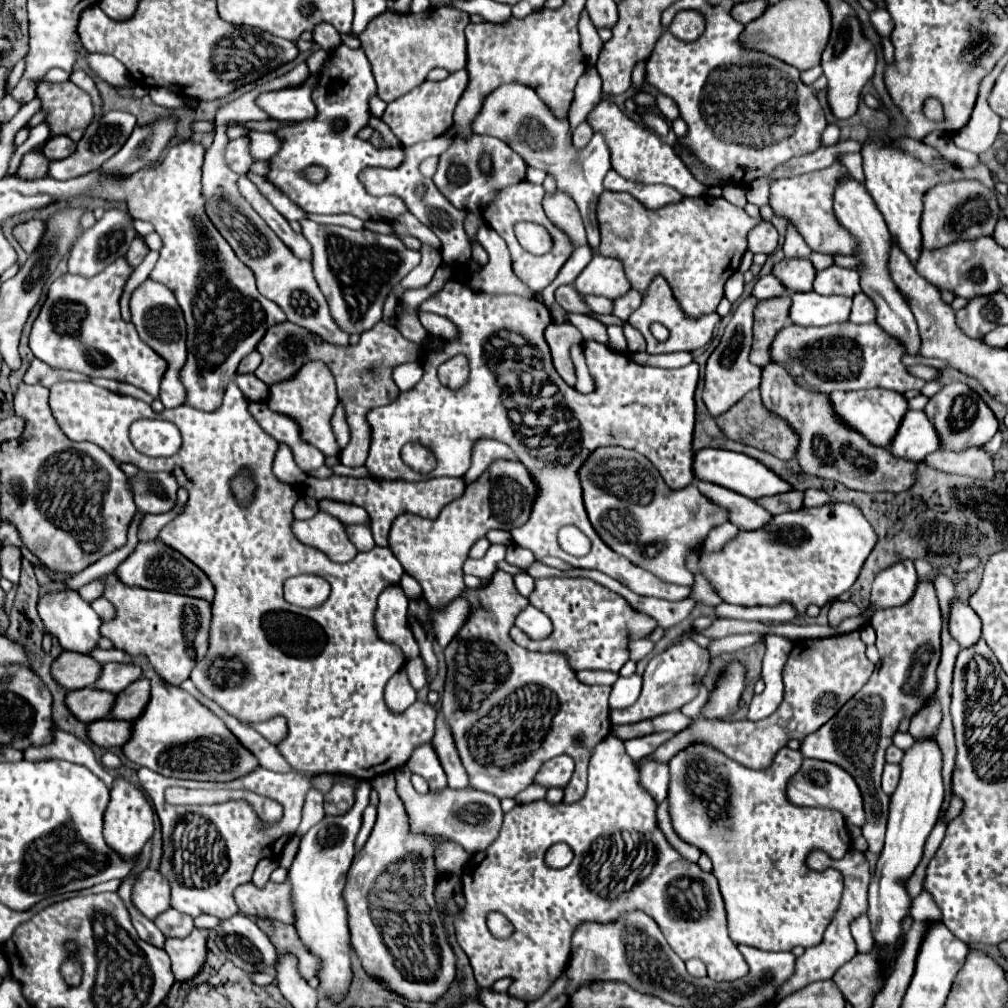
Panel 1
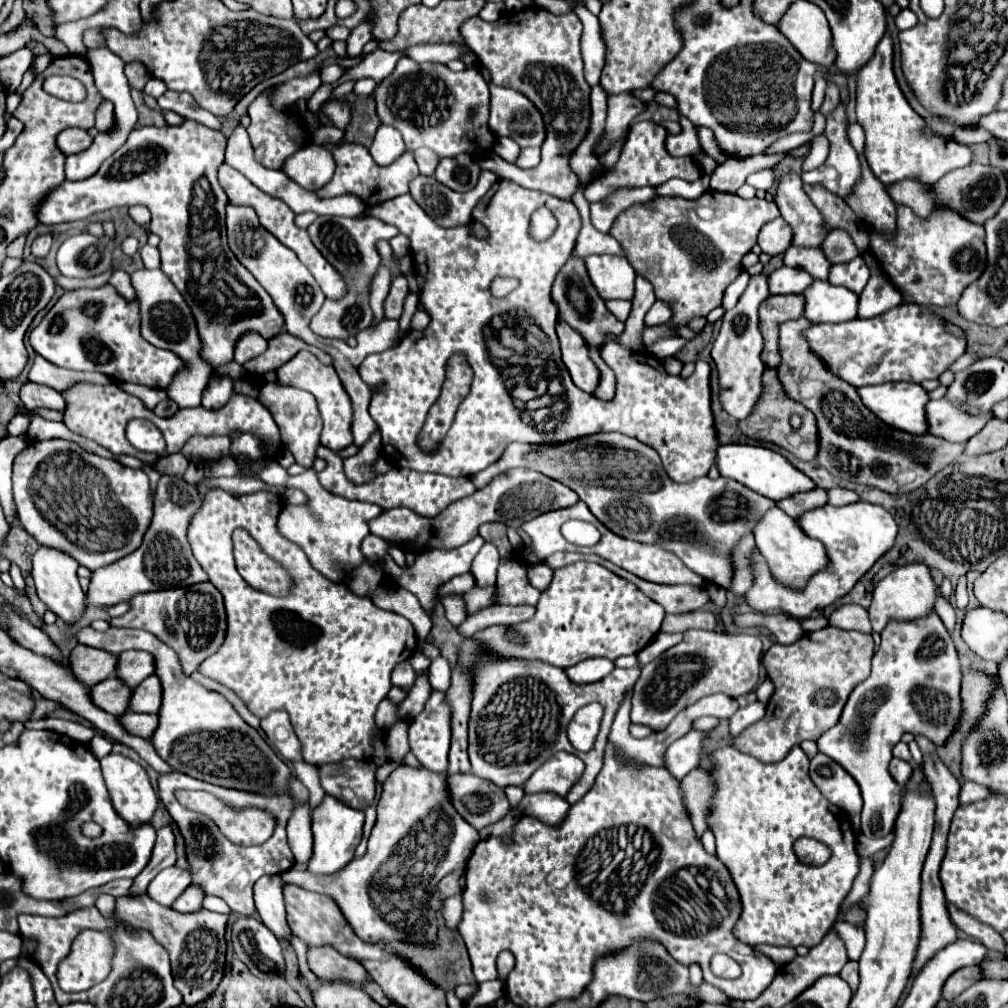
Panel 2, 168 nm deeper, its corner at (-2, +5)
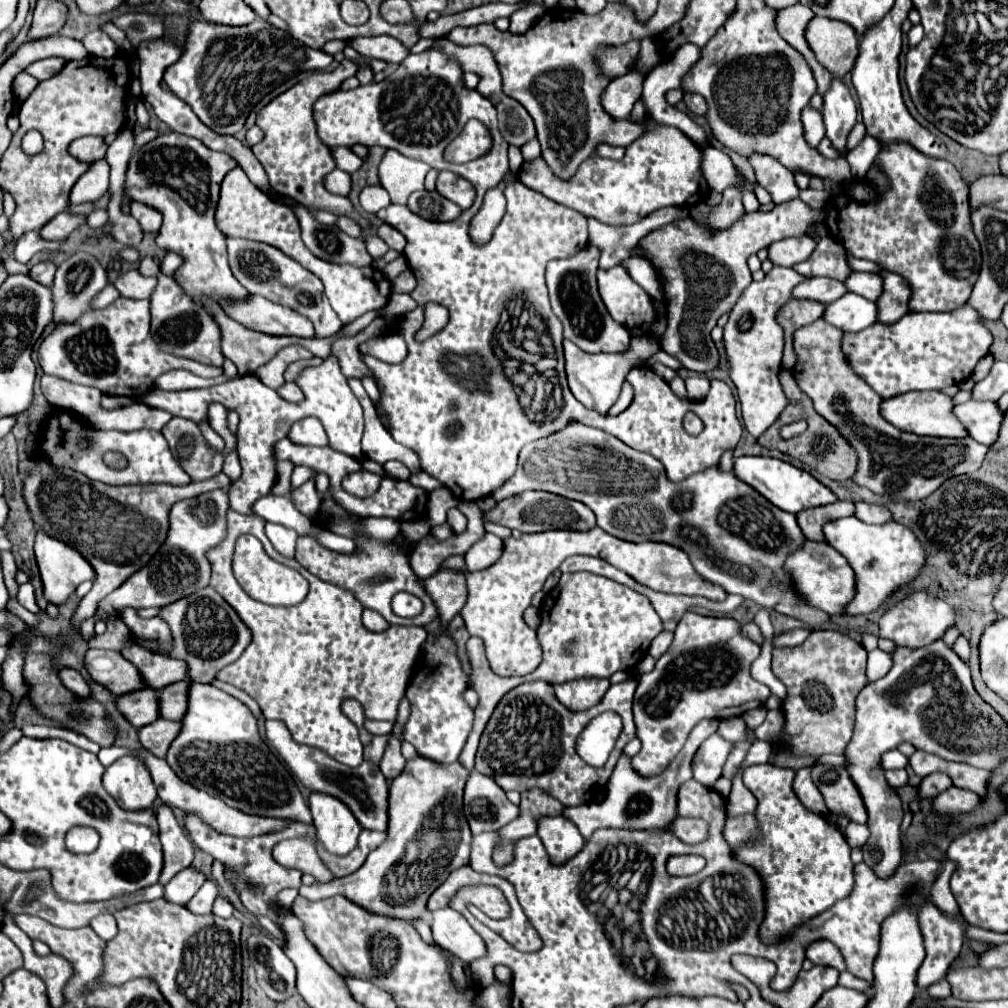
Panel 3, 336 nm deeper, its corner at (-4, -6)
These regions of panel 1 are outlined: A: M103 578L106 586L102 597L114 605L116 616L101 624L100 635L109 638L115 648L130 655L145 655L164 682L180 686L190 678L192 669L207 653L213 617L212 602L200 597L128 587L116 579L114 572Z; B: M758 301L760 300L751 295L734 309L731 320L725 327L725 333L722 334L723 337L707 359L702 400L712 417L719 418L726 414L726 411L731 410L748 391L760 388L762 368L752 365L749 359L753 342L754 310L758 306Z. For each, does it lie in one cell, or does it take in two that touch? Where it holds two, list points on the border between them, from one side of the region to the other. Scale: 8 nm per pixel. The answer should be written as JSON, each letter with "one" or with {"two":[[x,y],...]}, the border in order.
{"A":"one","B":"one"}

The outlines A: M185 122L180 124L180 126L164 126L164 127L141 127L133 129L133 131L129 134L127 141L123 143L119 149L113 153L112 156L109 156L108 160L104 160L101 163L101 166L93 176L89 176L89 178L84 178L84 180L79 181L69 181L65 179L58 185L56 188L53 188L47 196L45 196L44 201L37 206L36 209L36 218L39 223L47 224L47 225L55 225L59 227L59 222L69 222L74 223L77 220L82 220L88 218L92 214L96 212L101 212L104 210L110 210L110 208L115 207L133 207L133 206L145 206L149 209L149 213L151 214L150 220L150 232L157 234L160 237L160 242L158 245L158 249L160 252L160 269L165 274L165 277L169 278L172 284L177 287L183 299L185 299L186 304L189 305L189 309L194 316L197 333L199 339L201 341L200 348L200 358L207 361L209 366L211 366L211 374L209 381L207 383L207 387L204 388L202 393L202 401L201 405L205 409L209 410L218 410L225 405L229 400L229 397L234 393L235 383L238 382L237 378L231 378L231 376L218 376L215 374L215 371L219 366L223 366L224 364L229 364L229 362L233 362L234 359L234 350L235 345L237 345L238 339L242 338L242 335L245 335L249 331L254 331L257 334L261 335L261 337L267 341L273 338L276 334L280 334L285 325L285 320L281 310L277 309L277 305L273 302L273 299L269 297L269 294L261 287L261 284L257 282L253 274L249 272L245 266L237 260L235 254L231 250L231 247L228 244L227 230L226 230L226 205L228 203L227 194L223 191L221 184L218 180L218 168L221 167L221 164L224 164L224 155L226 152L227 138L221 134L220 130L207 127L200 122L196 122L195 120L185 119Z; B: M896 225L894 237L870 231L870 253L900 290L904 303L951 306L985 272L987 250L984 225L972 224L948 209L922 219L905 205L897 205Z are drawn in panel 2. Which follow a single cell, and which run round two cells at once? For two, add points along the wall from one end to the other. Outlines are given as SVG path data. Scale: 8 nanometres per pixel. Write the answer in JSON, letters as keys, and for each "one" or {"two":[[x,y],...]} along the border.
{"A":"one","B":"one"}

